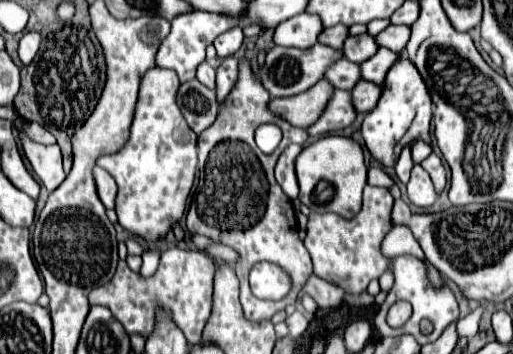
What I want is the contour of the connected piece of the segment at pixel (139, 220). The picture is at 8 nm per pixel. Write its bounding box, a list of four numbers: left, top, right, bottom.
[97,67,197,239]

